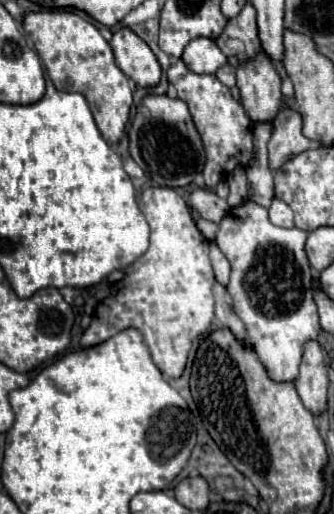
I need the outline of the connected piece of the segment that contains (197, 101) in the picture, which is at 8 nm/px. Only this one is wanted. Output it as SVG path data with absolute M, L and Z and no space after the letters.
M179 59L175 65L167 69L169 83L177 89L177 97L189 105L193 123L203 139L205 149L205 167L203 177L207 187L215 187L219 181L225 179L235 167L247 165L253 153L253 123L241 103L233 99L227 85L223 85L215 75L197 75L187 69L187 65Z

